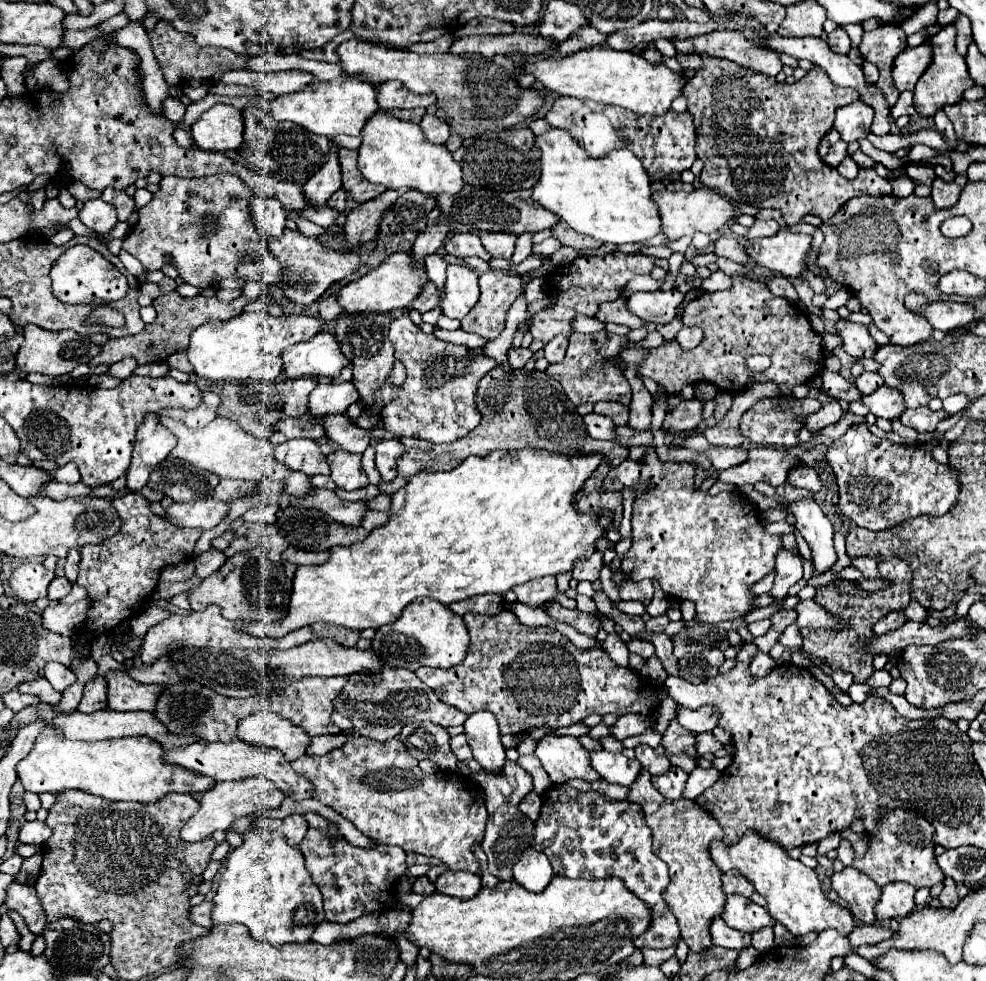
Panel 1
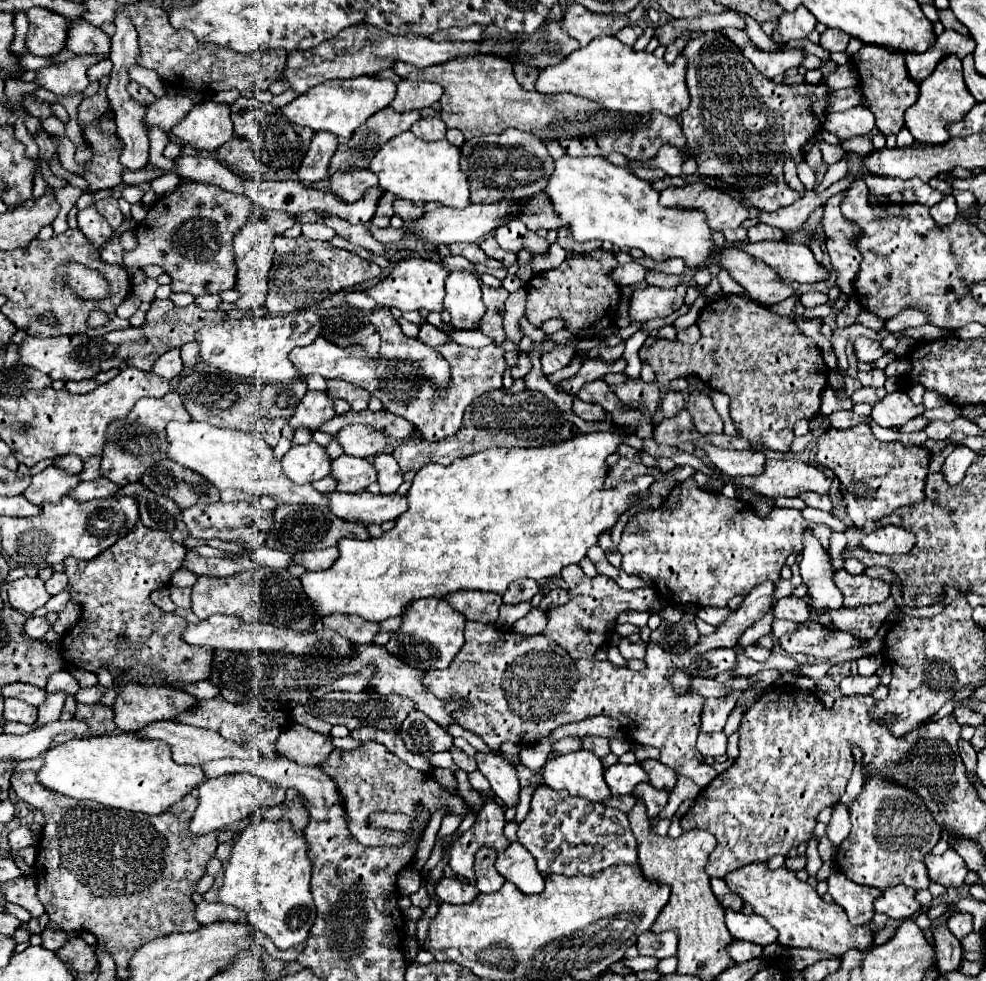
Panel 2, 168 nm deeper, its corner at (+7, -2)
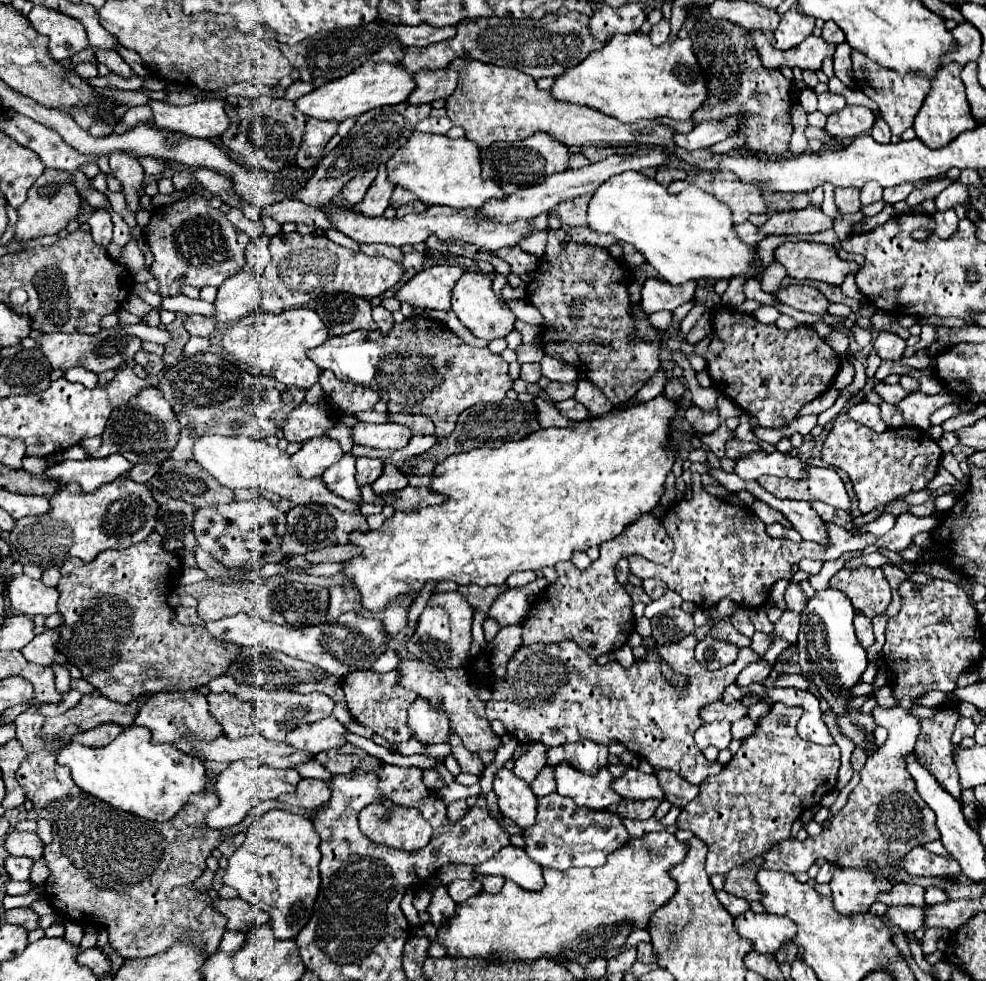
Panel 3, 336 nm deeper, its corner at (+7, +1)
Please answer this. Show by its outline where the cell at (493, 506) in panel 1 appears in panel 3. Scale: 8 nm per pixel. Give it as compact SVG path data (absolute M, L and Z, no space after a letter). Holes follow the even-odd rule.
M658 395L652 401L634 403L634 405L628 405L626 409L614 409L608 415L602 415L600 419L596 417L592 421L584 421L584 423L578 423L568 429L558 429L558 427L538 429L534 435L528 435L522 441L510 441L496 449L474 449L468 453L458 453L458 455L446 457L442 463L438 463L434 467L434 473L432 473L432 491L438 495L444 495L446 497L444 503L434 505L434 507L424 507L418 511L408 511L408 513L396 511L392 515L392 519L388 519L378 531L368 531L368 533L352 531L350 533L350 543L360 547L362 553L358 557L350 559L348 563L342 563L340 575L346 577L344 585L350 585L358 591L360 603L364 609L378 613L378 611L384 611L392 601L396 601L404 595L410 595L414 591L416 593L422 591L424 585L430 581L446 579L446 581L454 581L458 585L476 583L482 587L504 585L512 573L542 571L544 567L554 567L560 561L570 561L574 551L588 551L590 547L612 539L614 535L618 535L622 531L622 527L626 527L626 523L632 523L634 519L638 519L638 515L648 513L660 501L660 495L664 491L664 479L670 473L670 467L674 463L674 459L670 459L666 455L666 451L662 449L668 443L668 429L670 429L668 425L670 425L670 419L674 417L674 413L676 413L676 401L668 401L664 395Z

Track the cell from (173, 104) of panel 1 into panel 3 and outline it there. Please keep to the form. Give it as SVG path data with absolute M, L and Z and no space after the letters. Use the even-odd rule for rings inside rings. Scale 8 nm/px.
M88 45L88 49L92 49L94 53L96 53L96 59L98 59L98 63L104 63L104 65L108 65L110 69L112 69L112 73L116 73L116 75L120 75L120 77L124 77L124 79L130 79L130 77L134 77L134 71L130 69L130 65L116 53L116 51L106 51L106 49L98 49L98 47L92 47L92 45Z

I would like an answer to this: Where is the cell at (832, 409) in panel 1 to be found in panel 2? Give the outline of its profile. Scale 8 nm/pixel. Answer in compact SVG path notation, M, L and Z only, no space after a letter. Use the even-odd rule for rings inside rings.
M838 410L838 412L830 414L826 420L828 420L828 426L830 428L846 430L846 428L852 428L852 426L856 426L860 422L866 422L868 424L872 418L870 416L858 416L856 412L848 412L848 410Z

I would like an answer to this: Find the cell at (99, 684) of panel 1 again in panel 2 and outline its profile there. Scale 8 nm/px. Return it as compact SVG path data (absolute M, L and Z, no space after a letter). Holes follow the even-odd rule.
M78 704L76 718L82 718L90 726L90 734L84 734L86 738L116 732L112 708L106 708L106 706L100 706L100 704L90 704L90 706L88 704Z

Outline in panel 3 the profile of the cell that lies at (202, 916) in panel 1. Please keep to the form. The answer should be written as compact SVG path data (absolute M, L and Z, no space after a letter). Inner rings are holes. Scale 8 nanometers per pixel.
M214 899L214 909L220 911L228 919L228 929L230 931L242 931L248 927L258 927L268 923L268 915L262 909L250 907L250 903L242 899Z

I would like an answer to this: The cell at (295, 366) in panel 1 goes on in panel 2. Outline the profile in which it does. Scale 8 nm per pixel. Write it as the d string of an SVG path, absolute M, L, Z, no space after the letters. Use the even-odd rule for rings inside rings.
M318 336L316 342L312 342L310 346L294 348L290 352L290 360L302 376L320 374L326 380L338 378L370 392L376 390L376 398L380 398L388 412L406 418L418 428L418 432L422 432L422 436L426 436L426 440L436 442L458 432L462 414L474 398L484 392L502 388L502 376L506 370L504 350L494 344L486 348L468 348L454 342L446 342L444 346L438 346L438 352L450 362L450 386L446 390L434 390L434 386L430 386L430 382L422 378L422 370L418 370L418 366L410 362L390 362L382 356L370 358L360 346L340 348L322 336Z

